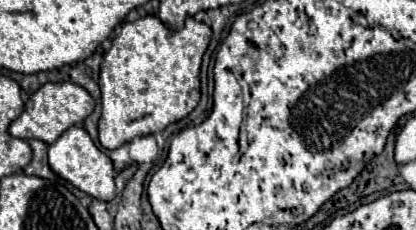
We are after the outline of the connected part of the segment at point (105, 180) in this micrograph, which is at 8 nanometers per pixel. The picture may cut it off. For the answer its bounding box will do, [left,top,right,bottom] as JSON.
[48,126,116,202]

